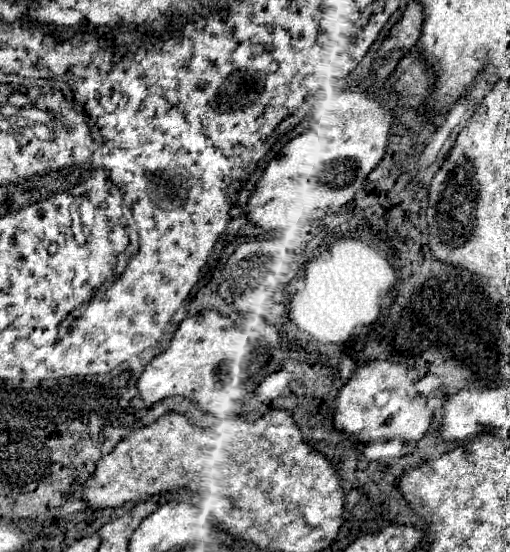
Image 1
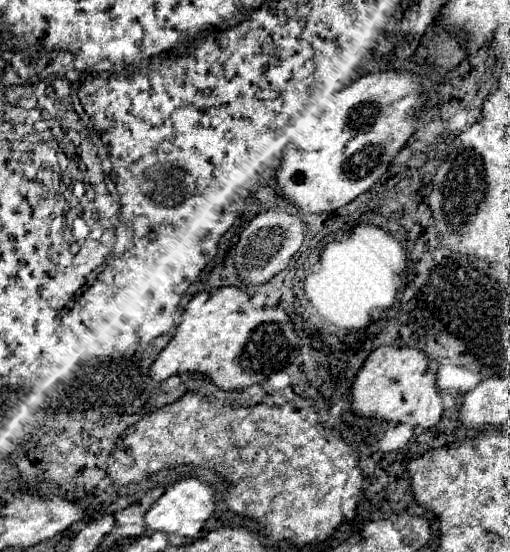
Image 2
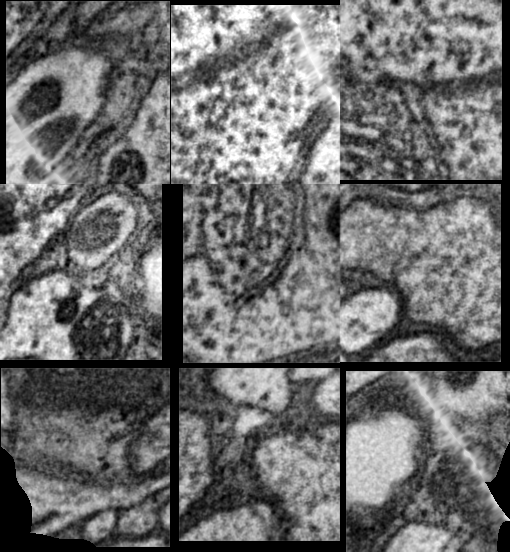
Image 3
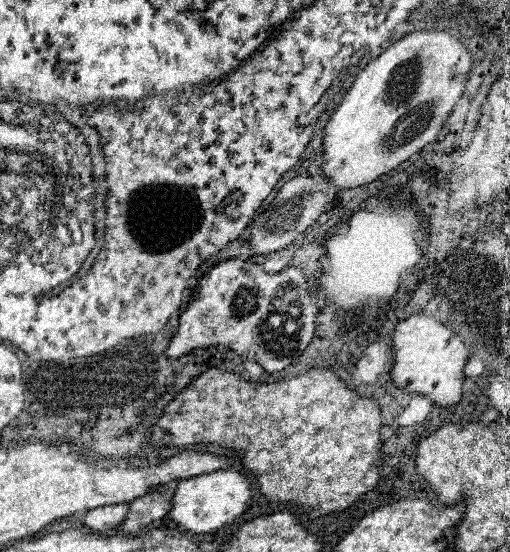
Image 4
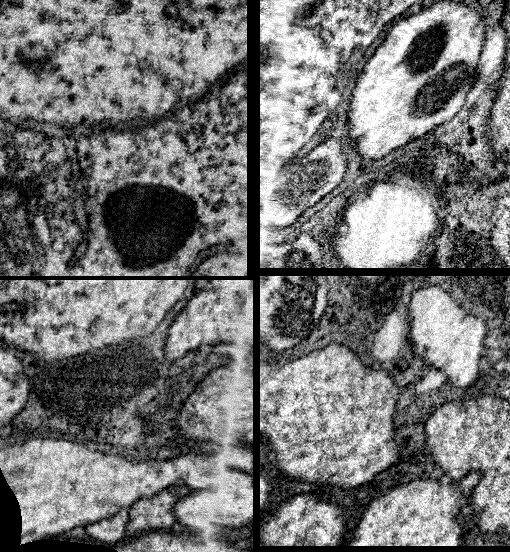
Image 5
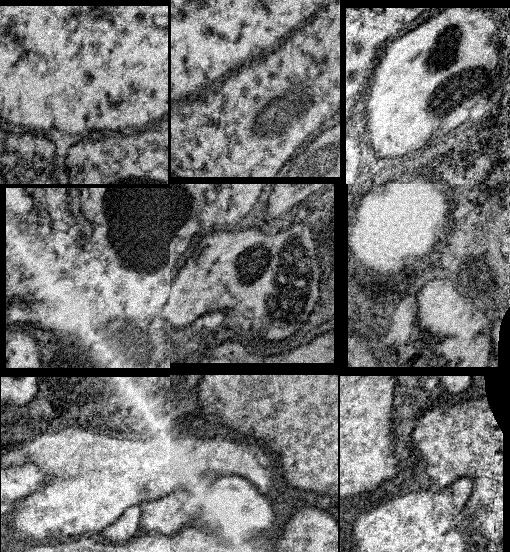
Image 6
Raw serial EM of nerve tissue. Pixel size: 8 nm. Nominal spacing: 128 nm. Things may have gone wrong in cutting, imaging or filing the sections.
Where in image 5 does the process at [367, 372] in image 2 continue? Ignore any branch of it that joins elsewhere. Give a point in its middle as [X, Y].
[442, 335]

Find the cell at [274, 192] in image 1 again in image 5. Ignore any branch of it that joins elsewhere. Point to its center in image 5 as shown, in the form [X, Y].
[420, 77]

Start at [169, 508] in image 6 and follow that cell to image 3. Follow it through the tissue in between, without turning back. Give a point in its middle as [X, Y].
[137, 522]

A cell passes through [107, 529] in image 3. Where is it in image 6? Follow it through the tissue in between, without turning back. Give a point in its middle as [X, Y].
[129, 524]

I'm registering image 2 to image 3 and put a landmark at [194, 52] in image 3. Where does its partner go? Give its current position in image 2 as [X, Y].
[187, 46]

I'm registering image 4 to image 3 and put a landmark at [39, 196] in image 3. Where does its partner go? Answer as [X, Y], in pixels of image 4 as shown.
[214, 199]

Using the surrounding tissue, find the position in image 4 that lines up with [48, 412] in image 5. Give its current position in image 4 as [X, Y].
[52, 402]

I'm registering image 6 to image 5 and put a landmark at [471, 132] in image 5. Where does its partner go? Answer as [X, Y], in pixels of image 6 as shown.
[468, 149]

